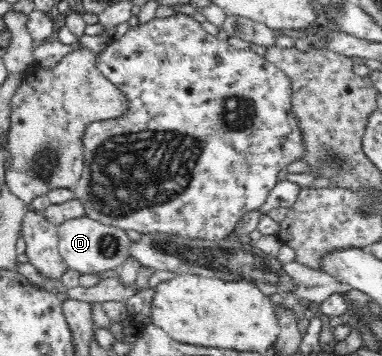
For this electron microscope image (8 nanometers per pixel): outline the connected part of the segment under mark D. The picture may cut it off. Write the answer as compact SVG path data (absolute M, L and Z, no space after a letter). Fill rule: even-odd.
M86 215L57 225L57 233L59 252L64 263L68 265L69 269L76 270L80 274L96 275L116 269L133 252L132 243L125 230L102 224Z

